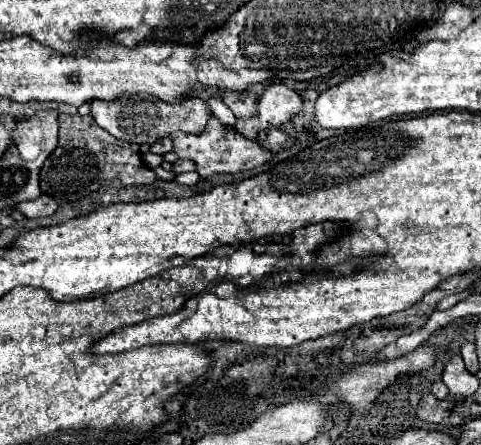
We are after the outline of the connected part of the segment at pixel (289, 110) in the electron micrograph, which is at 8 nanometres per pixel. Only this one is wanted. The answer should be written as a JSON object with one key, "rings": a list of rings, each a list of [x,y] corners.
{"rings":[[[283,83],[265,85],[257,99],[255,115],[251,119],[237,119],[235,129],[247,139],[257,139],[261,131],[289,123],[291,117],[301,111],[301,103],[303,101],[295,89],[289,89]]]}

